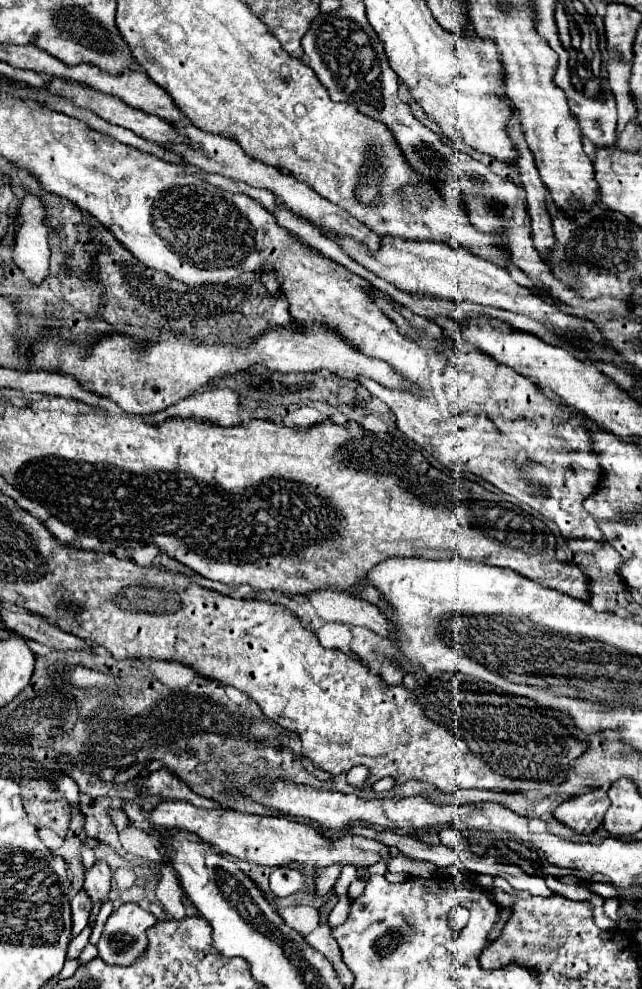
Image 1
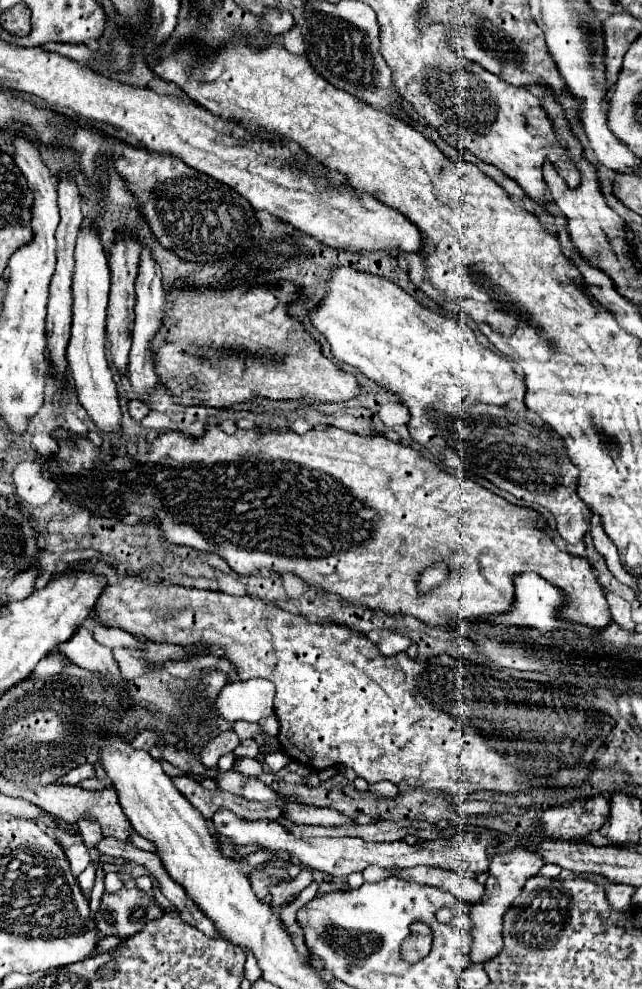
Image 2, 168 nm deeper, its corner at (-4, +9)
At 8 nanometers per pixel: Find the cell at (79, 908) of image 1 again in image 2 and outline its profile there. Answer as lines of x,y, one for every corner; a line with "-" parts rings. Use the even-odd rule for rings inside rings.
90,862
90,866
78,876
78,882
80,882
80,888
84,888
86,892
90,892
92,890
92,886
94,886
94,876
96,876
96,864
94,862

